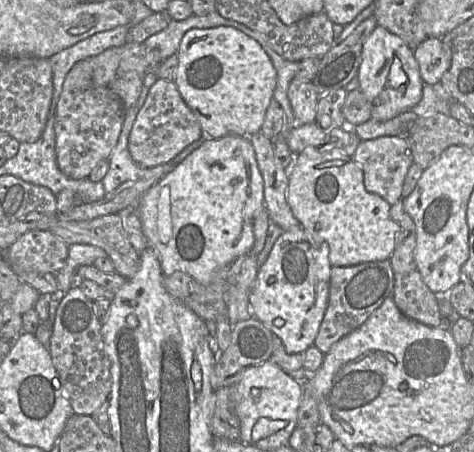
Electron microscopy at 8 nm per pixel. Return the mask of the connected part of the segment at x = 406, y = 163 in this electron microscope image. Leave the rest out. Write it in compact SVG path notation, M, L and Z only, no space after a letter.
M383 136L361 140L353 156L364 173L365 188L384 198L391 206L402 199L402 190L409 168L414 163L406 136Z

